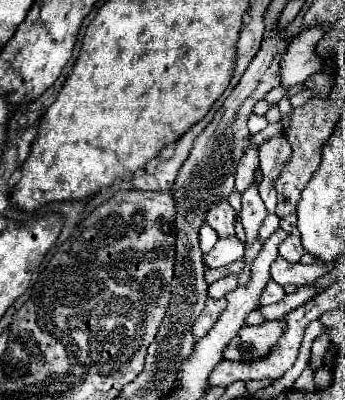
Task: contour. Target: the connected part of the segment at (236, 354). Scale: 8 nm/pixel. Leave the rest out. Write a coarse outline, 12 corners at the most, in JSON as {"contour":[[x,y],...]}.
{"contour":[[282,321],[244,325],[224,349],[230,361],[264,357]]}

